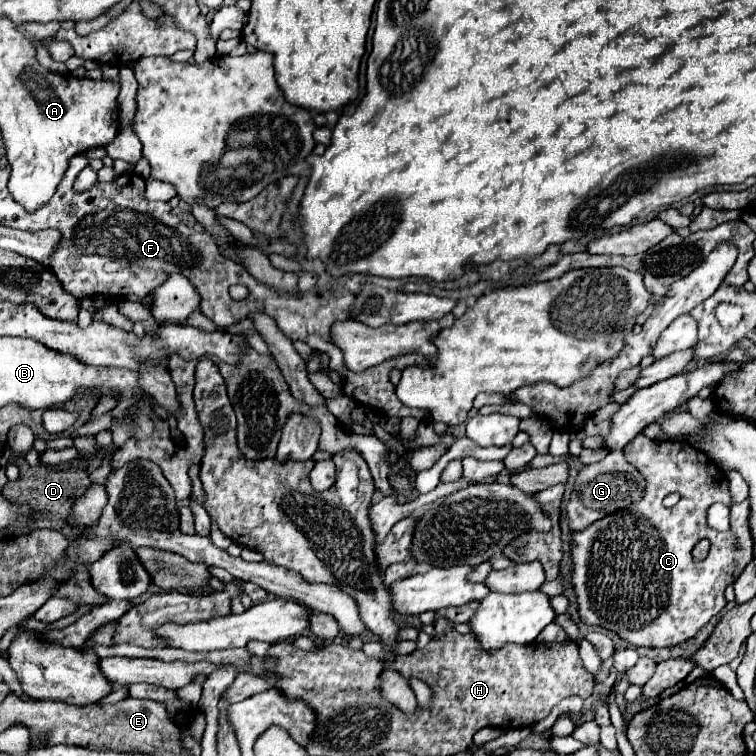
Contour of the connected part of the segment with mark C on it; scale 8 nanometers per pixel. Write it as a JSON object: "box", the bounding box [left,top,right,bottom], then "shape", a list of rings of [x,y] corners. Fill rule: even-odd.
{"box":[570,434,753,648],"shape":[[[638,434],[626,448],[624,448],[624,454],[626,454],[626,460],[636,466],[636,470],[644,476],[646,480],[646,488],[644,488],[644,494],[642,494],[642,500],[640,502],[634,502],[626,508],[620,508],[616,510],[614,514],[608,514],[600,520],[596,520],[594,524],[590,524],[586,530],[582,532],[572,532],[572,538],[570,538],[570,554],[572,554],[572,588],[576,592],[576,602],[578,602],[578,614],[580,614],[580,620],[588,626],[602,626],[606,630],[612,630],[616,632],[622,640],[626,640],[630,646],[638,648],[638,646],[648,646],[648,648],[666,648],[666,646],[676,646],[676,644],[682,644],[684,640],[692,638],[704,624],[708,624],[708,620],[718,614],[726,600],[724,600],[724,590],[728,584],[732,584],[738,574],[744,570],[744,566],[750,562],[750,558],[753,558],[753,540],[752,534],[750,534],[750,526],[748,526],[748,514],[750,514],[750,504],[748,500],[744,500],[742,504],[732,504],[730,506],[730,530],[728,532],[718,532],[714,528],[710,528],[706,524],[706,512],[708,508],[714,504],[714,502],[730,502],[730,494],[728,494],[728,478],[726,474],[702,452],[698,450],[696,446],[690,446],[688,440],[650,440],[646,438],[644,434]],[[670,492],[678,492],[680,494],[680,502],[672,508],[664,508],[662,500],[664,496],[668,496]],[[702,538],[708,538],[710,540],[710,550],[708,550],[708,556],[700,562],[696,562],[692,558],[692,548],[702,540]]]}

